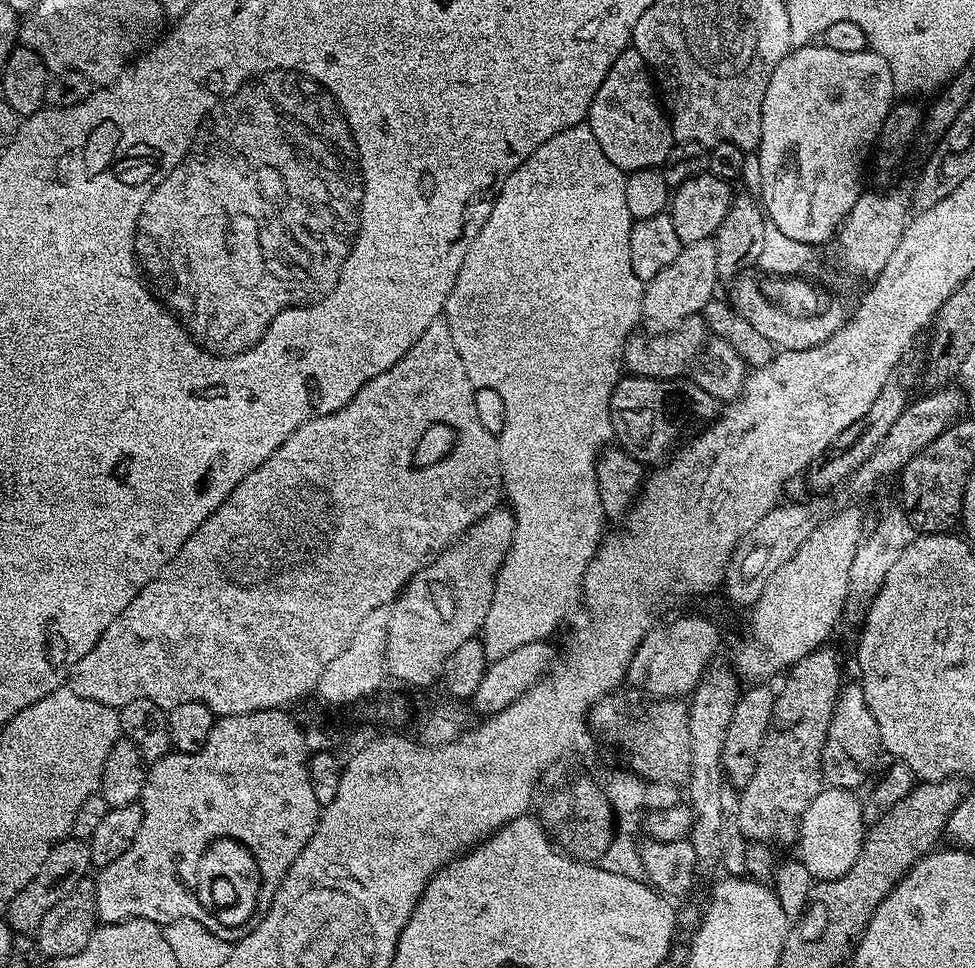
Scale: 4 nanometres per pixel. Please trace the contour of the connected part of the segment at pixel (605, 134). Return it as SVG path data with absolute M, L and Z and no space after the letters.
M628 47L610 66L592 100L586 124L591 128L594 138L598 138L602 154L606 154L606 158L610 158L610 162L614 162L614 166L618 166L625 174L647 168L659 169L669 163L668 155L674 147L672 126L658 99L653 73L642 54L638 54L634 47Z

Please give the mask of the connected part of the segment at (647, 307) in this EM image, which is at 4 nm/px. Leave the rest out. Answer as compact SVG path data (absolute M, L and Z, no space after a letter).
M715 243L690 244L681 251L679 260L647 281L644 292L644 316L656 334L677 331L691 316L699 317L705 306L717 295L718 262Z

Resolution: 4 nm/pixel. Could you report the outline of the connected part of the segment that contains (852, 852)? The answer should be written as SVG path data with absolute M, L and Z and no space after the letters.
M825 787L803 814L798 837L799 861L817 881L841 877L857 862L867 833L861 799L851 789Z

